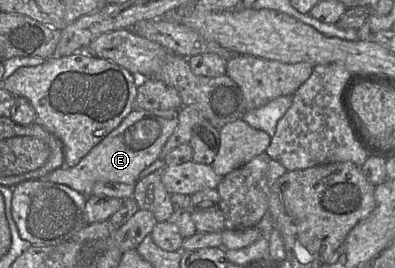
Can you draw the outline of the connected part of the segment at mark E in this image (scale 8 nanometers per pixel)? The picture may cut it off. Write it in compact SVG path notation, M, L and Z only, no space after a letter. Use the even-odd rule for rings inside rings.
M169 109L169 110L132 110L123 120L122 122L119 124L119 126L117 128L115 128L113 131L111 131L100 143L98 143L96 146L94 146L89 153L87 153L81 160L80 162L73 166L73 167L67 167L67 166L63 166L60 167L58 169L55 169L54 171L50 172L49 174L47 174L46 176L44 176L43 178L38 178L38 179L42 179L44 181L50 181L53 183L58 183L58 184L63 184L66 185L82 194L84 194L86 197L91 195L92 192L92 187L95 183L97 182L106 182L106 181L110 181L110 182L115 182L115 183L123 183L123 184L133 184L135 185L135 183L138 181L139 179L139 175L140 173L148 168L152 163L154 163L157 159L160 158L160 154L161 151L164 147L164 145L166 144L167 140L169 139L169 137L172 135L172 133L174 132L175 128L178 125L178 114L179 111L175 110L175 109Z

